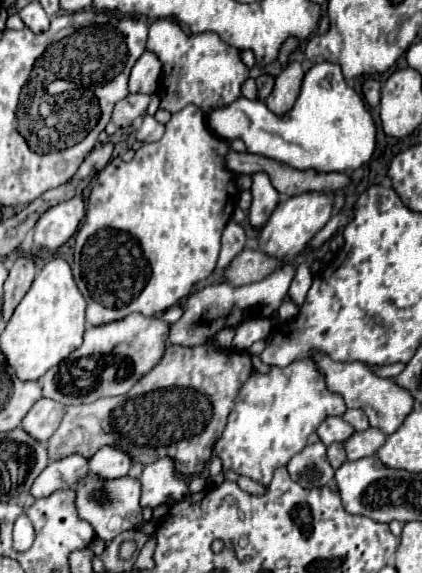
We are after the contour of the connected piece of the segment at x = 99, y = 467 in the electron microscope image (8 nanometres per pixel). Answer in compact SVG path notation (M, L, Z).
M104 446L90 458L90 472L102 480L114 480L128 474L130 456L118 448Z

